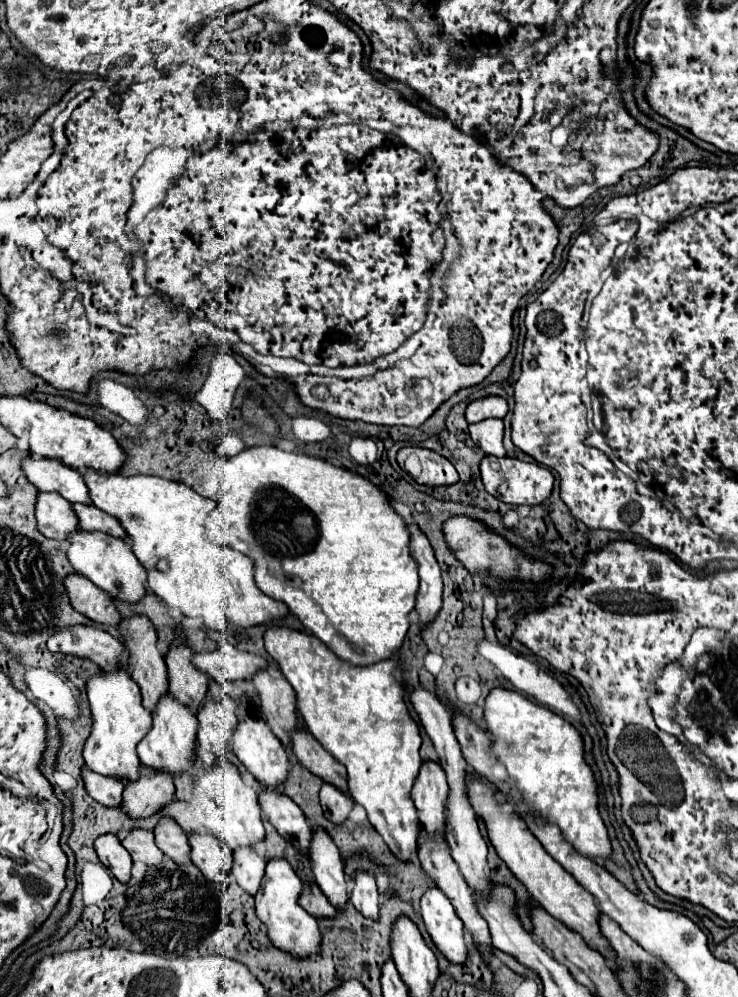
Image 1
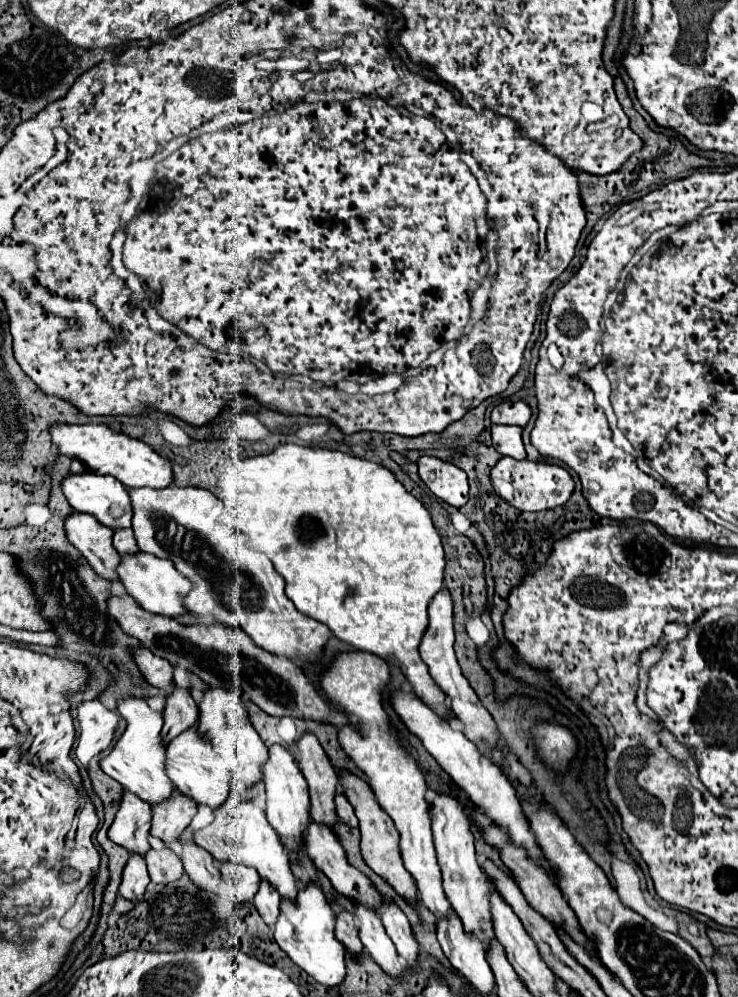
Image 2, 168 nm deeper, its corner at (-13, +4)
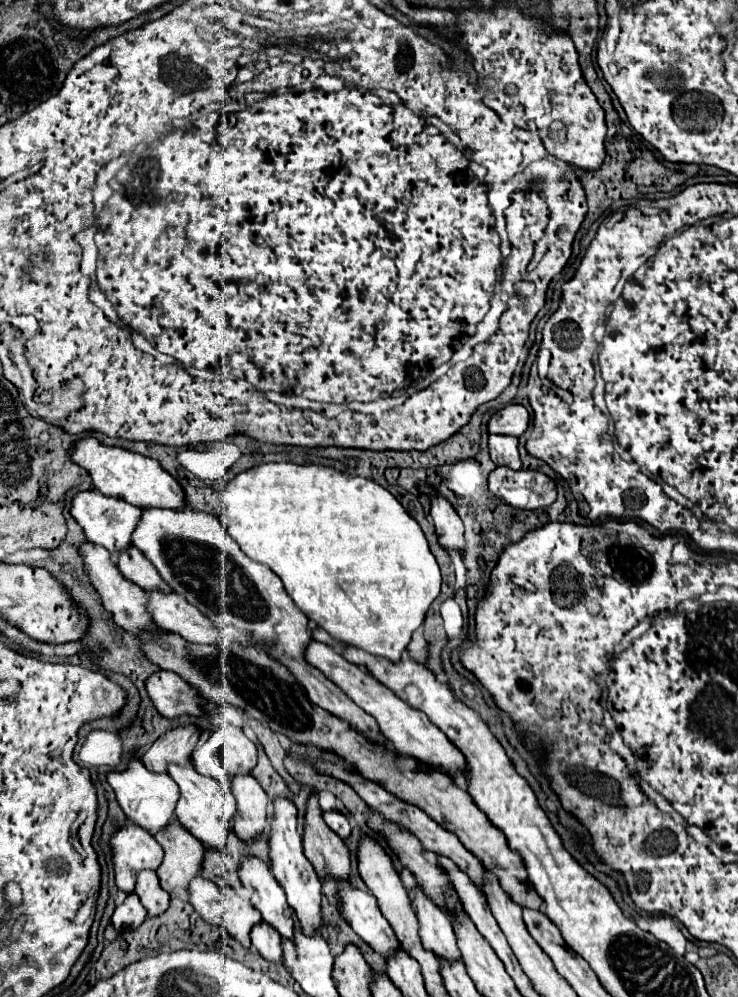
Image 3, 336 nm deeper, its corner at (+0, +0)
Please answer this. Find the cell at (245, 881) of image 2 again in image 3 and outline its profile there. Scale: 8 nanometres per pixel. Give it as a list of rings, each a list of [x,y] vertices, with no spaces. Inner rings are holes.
[[[220,888],[220,892],[224,894],[224,904],[226,904],[226,930],[228,934],[238,940],[244,948],[250,948],[250,932],[256,924],[262,922],[260,912],[256,912],[256,908],[248,902],[242,900],[234,888]]]

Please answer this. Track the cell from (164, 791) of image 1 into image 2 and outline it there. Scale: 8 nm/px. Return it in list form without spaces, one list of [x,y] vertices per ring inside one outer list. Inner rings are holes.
[[[173,790],[167,800],[151,806],[151,834],[159,840],[179,840],[179,834],[189,826],[195,816],[197,804],[185,794]]]

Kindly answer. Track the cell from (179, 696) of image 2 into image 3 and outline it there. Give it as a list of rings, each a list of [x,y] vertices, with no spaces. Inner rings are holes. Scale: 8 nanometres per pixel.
[[[194,726],[170,730],[146,750],[142,762],[150,772],[164,772],[164,774],[168,772],[168,764],[186,766],[192,760],[198,736],[200,732]]]

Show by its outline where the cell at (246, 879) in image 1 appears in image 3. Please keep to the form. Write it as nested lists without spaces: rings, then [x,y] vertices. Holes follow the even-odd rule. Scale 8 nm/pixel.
[[[264,922],[260,924],[260,928],[254,928],[252,930],[252,946],[268,962],[282,964],[282,942],[280,942],[280,934],[274,928],[268,928]]]

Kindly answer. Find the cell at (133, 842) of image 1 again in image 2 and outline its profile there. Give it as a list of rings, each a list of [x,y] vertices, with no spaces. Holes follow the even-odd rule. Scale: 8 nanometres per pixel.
[[[167,846],[161,850],[147,850],[145,852],[145,862],[147,862],[147,870],[151,876],[151,882],[161,882],[161,884],[169,884],[173,880],[177,880],[183,874],[183,866],[179,856],[169,850]]]

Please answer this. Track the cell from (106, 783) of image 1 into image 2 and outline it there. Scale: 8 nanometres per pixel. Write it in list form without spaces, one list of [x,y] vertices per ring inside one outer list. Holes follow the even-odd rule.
[[[123,790],[117,816],[109,828],[109,838],[125,846],[129,852],[143,856],[143,852],[151,848],[147,842],[149,820],[151,806],[145,800],[137,798],[133,792]]]

